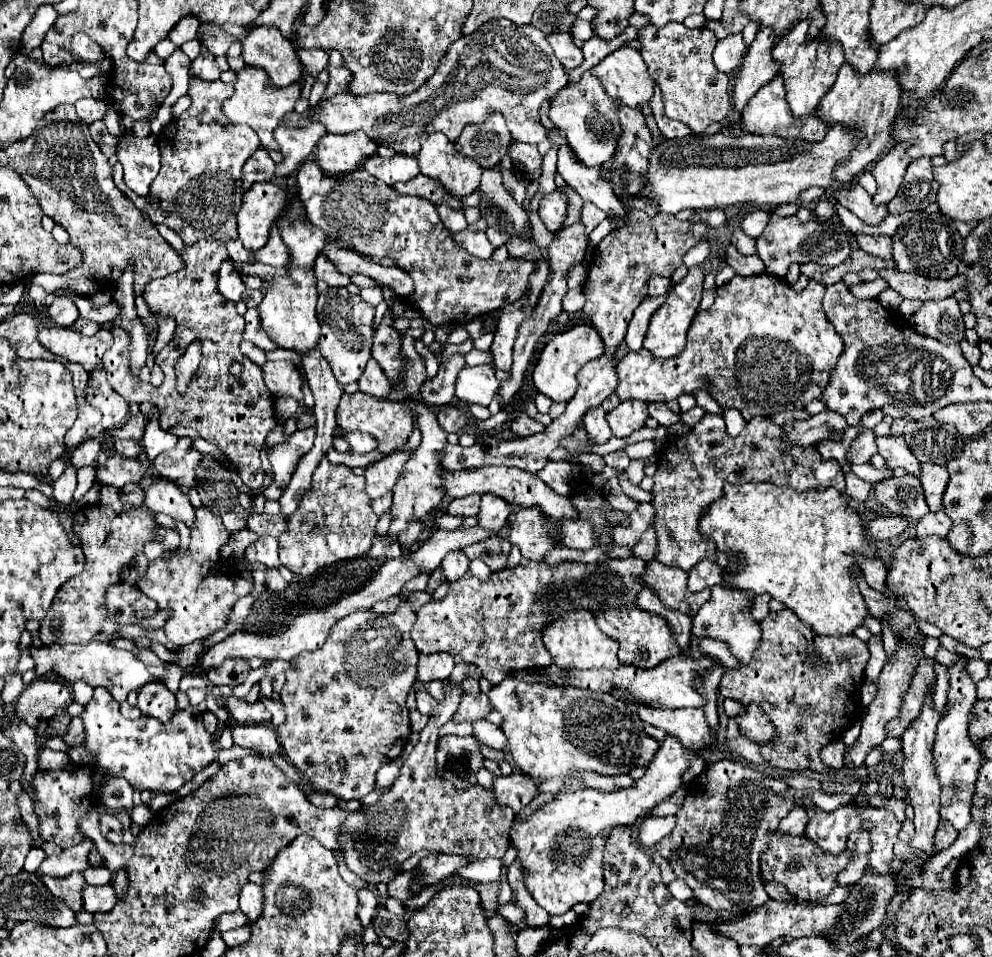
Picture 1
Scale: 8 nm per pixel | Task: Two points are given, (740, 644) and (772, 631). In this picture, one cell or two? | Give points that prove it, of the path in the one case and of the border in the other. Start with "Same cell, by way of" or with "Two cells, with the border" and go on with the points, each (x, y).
Two cells, with the border (699, 639), (701, 637), (712, 637), (714, 640), (724, 641), (740, 664), (749, 664), (753, 653), (758, 649), (762, 639), (760, 622)

